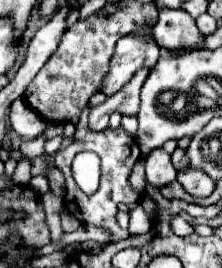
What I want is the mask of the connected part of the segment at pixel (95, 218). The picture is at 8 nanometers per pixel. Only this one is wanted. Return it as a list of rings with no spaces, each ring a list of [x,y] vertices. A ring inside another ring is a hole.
[[[89,107],[83,111],[83,117],[79,119],[77,123],[77,131],[75,131],[75,139],[69,147],[65,149],[59,149],[57,155],[55,155],[55,167],[61,169],[61,173],[65,175],[65,209],[75,217],[79,219],[81,223],[85,225],[99,225],[99,227],[105,227],[113,233],[113,241],[119,241],[119,239],[127,239],[129,233],[123,231],[117,221],[115,221],[115,213],[117,213],[117,205],[119,203],[133,203],[133,201],[139,201],[139,195],[129,187],[127,179],[131,175],[131,169],[133,165],[137,163],[137,157],[139,157],[139,147],[135,143],[135,139],[131,135],[125,133],[123,127],[119,129],[105,129],[105,131],[91,131],[87,127],[87,113],[89,113]],[[79,151],[93,151],[101,157],[101,185],[97,189],[95,195],[85,195],[75,183],[73,183],[73,177],[71,177],[71,161],[73,157],[79,153]]]

